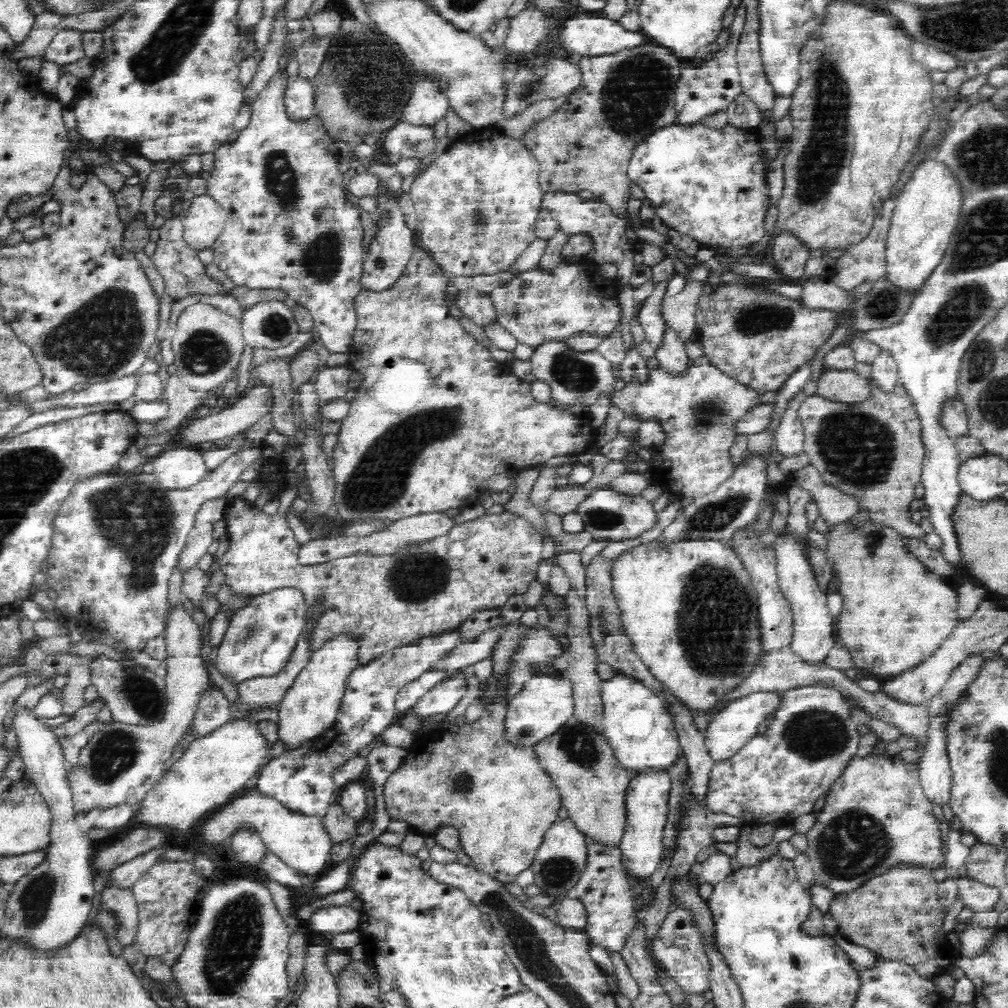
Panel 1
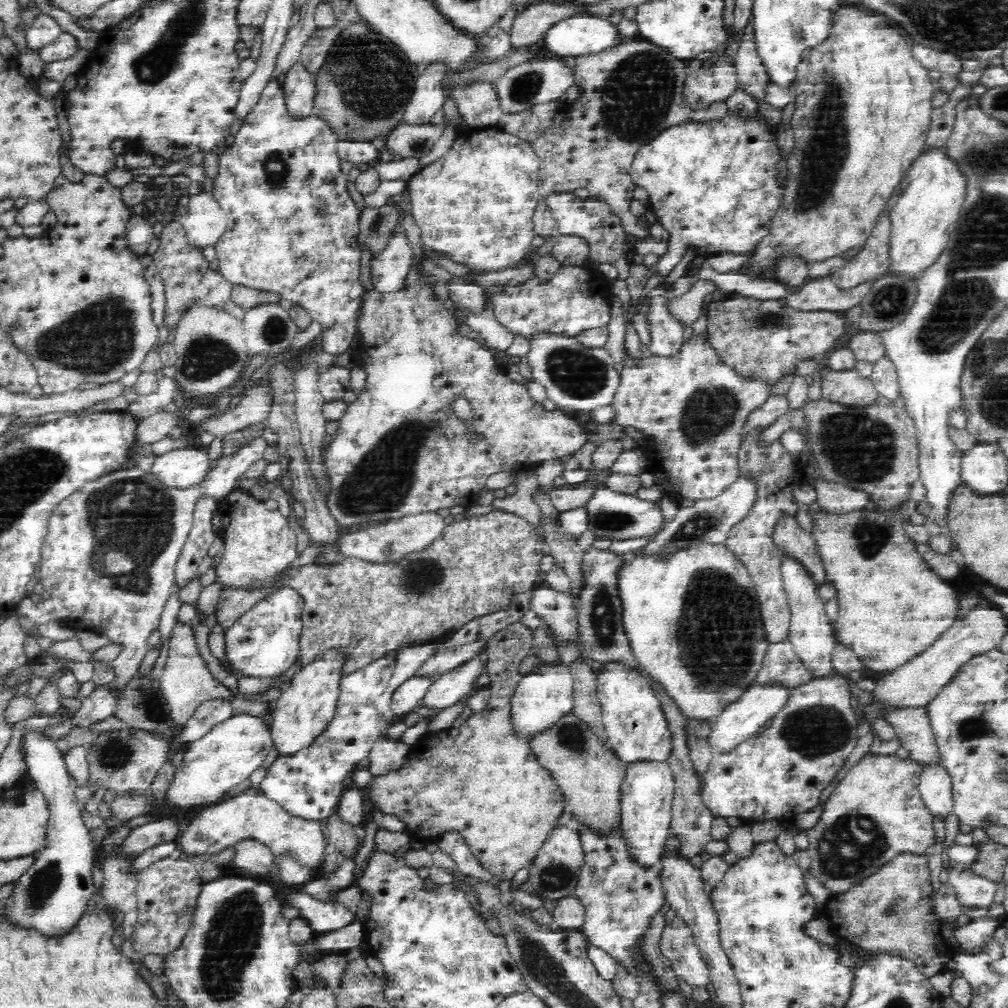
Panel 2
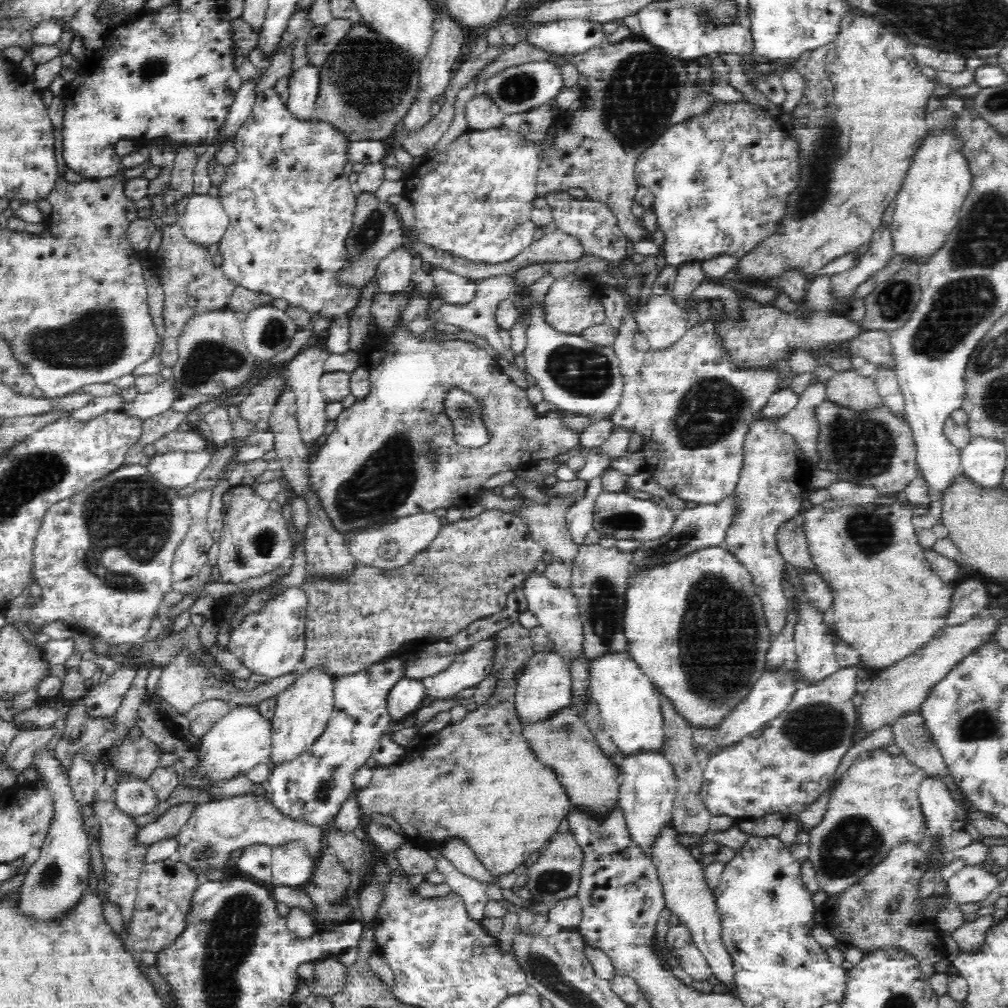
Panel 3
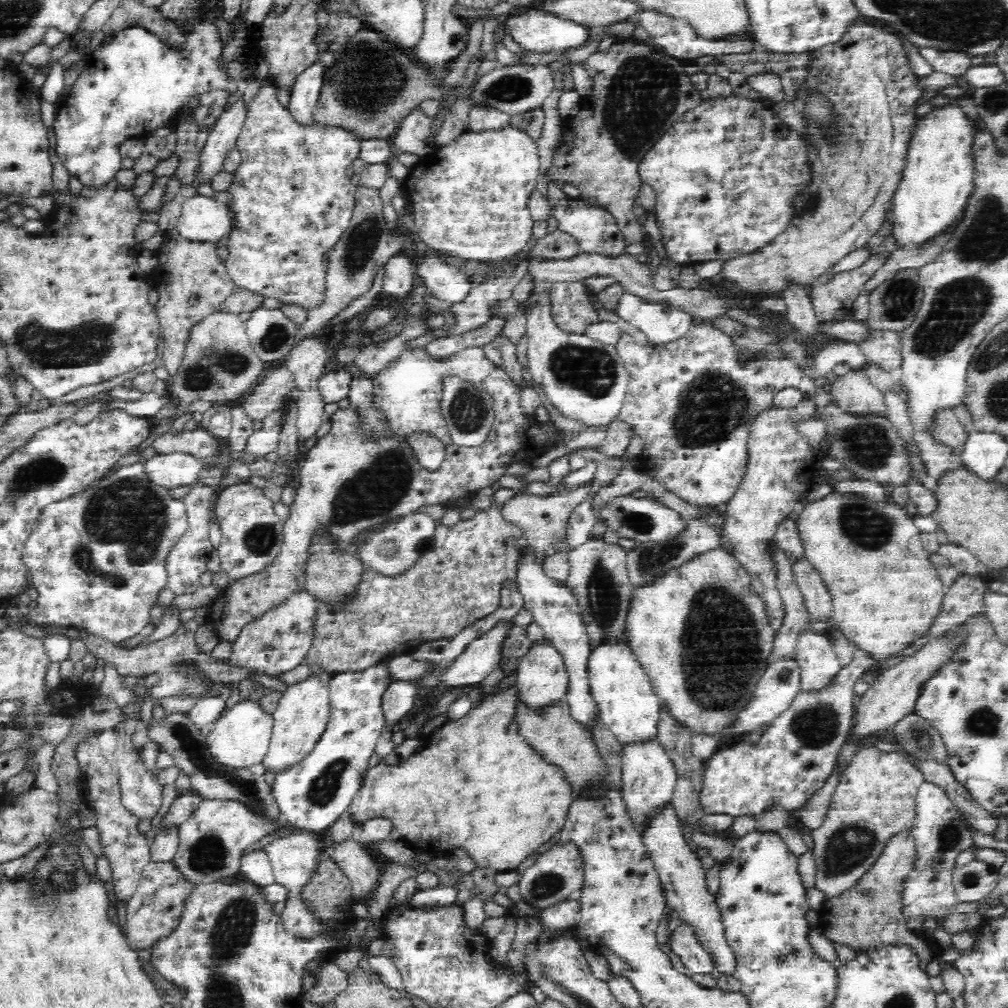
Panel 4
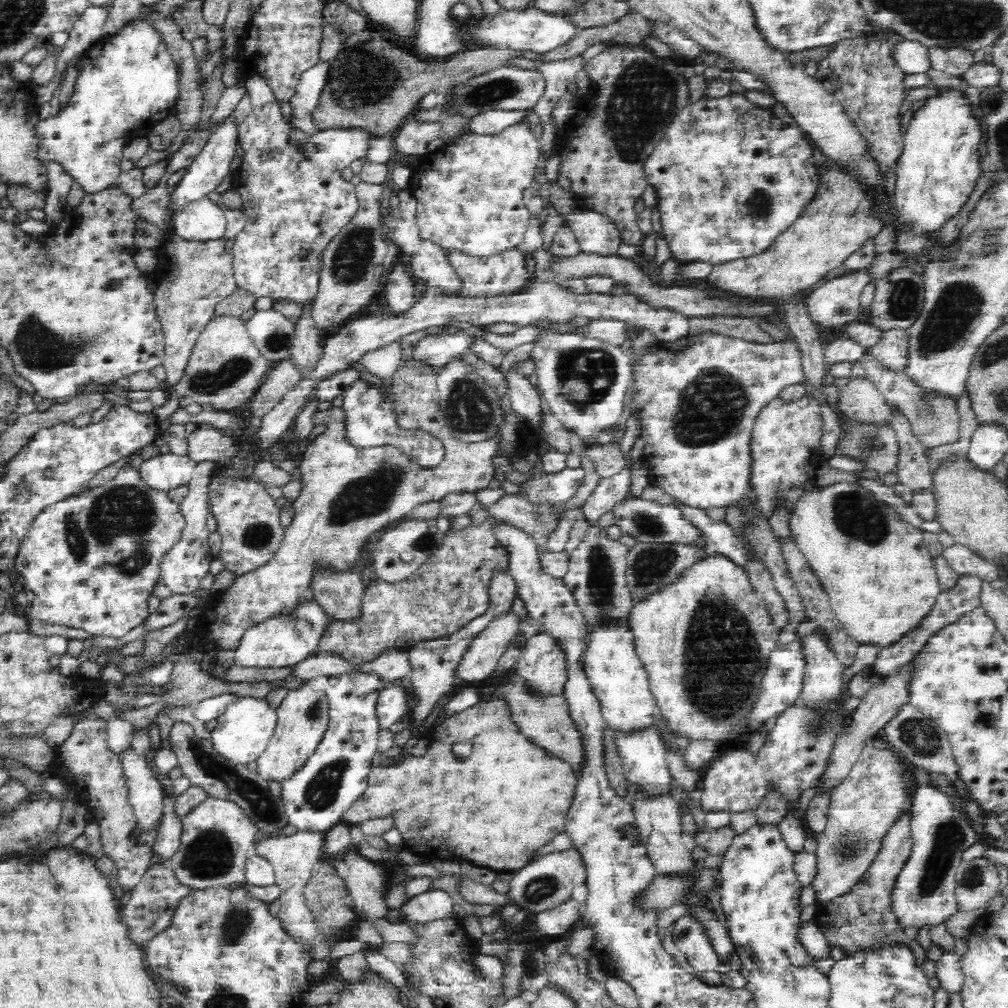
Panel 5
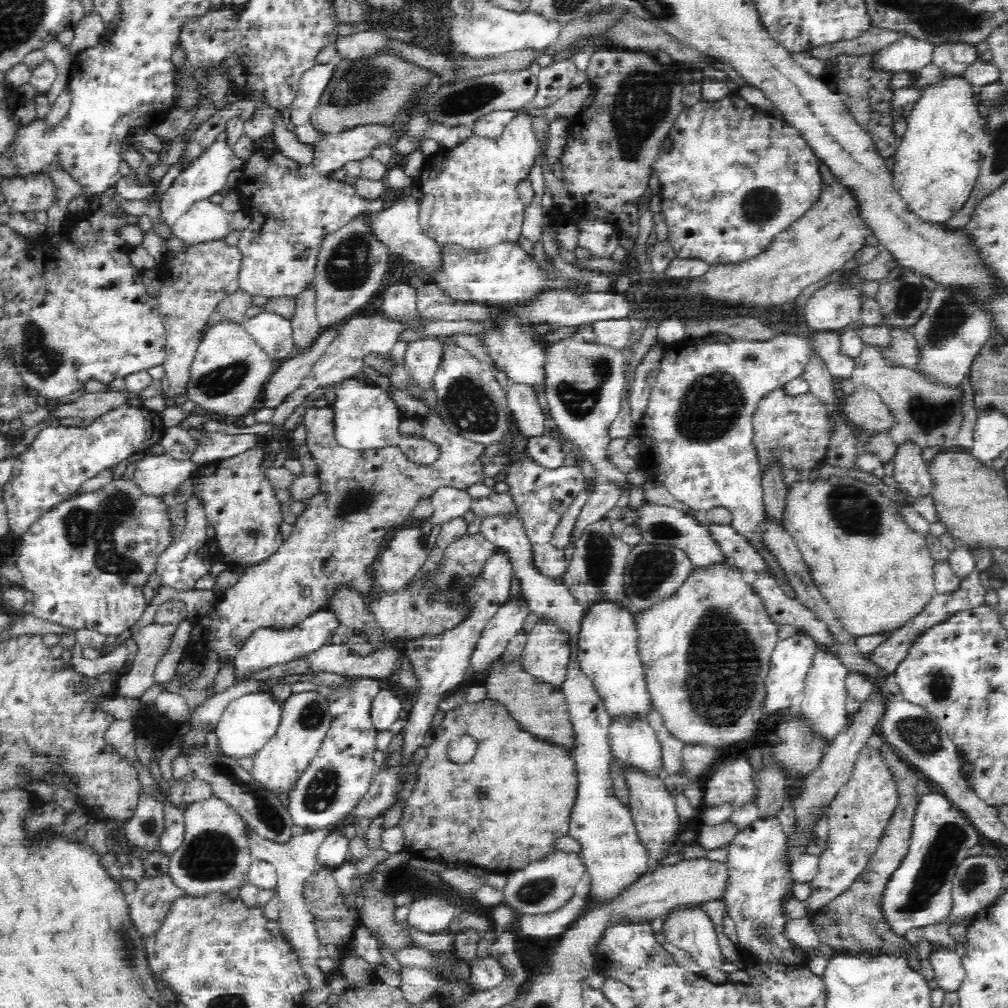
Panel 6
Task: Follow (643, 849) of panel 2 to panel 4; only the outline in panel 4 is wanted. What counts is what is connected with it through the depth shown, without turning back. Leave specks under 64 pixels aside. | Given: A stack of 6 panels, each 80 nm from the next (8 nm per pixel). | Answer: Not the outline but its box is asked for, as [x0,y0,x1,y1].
[618,740,677,839]

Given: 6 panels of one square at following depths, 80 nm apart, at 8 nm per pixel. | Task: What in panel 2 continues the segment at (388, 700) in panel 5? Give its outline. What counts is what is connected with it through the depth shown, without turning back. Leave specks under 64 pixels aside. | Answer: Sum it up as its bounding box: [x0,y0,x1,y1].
[392,675,437,716]

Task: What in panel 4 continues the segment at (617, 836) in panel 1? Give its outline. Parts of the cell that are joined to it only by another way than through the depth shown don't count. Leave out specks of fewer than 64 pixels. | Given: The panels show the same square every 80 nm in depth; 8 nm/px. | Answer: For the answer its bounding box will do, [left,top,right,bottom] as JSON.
[515,698,616,800]

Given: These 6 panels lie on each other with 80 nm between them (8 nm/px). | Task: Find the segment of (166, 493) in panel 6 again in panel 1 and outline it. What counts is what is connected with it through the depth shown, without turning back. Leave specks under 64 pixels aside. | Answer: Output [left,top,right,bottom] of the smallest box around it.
[153,445,207,490]

